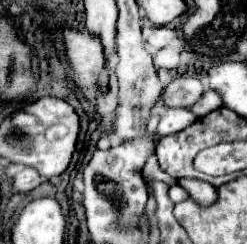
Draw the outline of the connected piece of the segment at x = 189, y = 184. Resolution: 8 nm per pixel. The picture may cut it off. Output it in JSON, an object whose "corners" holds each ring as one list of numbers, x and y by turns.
{"corners":[[184,177,184,179,178,181,178,185,184,187,184,189,188,191,190,199,192,199,194,203,198,203,200,207,210,207,210,205,216,203,216,197,218,197,216,187,210,185,210,183,206,183,206,181,192,179,192,177]]}

